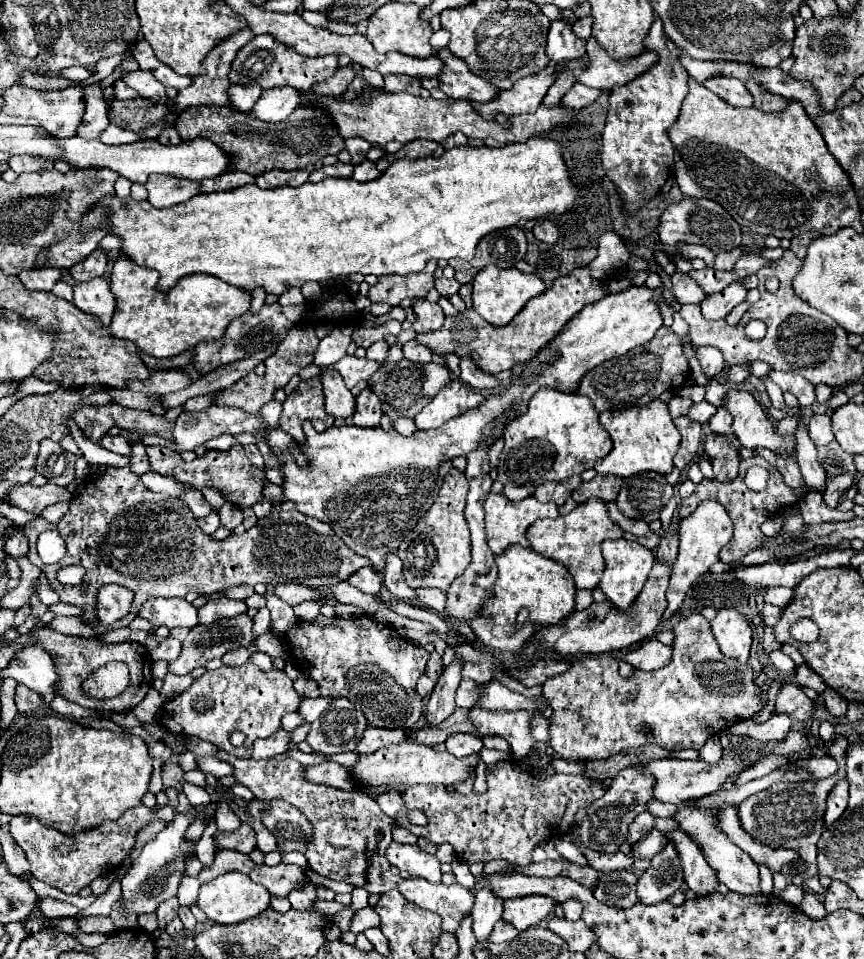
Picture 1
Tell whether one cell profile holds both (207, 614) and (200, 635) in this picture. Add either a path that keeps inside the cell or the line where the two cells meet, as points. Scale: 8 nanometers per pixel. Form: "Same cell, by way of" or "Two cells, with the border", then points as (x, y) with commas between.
Two cells, with the border (198, 625), (213, 625), (215, 622), (217, 622), (217, 620), (222, 620), (223, 618), (234, 618), (237, 617), (239, 614), (246, 613)

